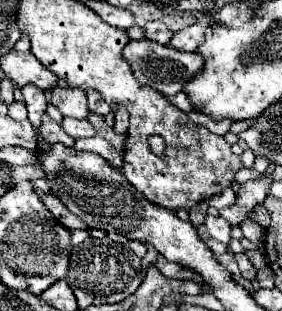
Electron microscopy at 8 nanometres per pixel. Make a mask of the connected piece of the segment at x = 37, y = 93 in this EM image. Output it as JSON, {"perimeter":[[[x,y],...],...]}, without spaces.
{"perimeter":[[[32,84],[24,86],[22,88],[22,94],[24,94],[24,102],[28,106],[28,120],[32,122],[34,128],[38,128],[40,126],[40,116],[44,114],[46,104],[48,104],[46,102],[46,96],[44,96],[44,92],[40,88],[36,88]]]}

